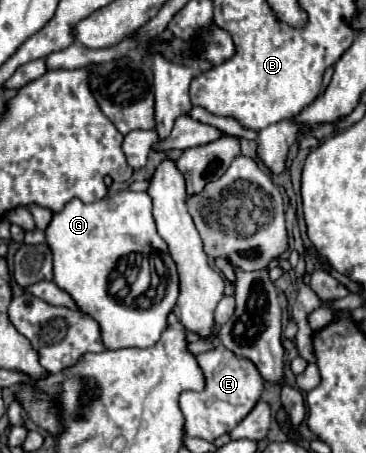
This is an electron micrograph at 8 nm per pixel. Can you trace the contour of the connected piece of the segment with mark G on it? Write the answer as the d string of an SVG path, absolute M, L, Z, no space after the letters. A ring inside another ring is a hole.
M123 191L113 197L105 197L95 203L83 203L71 199L63 211L53 213L51 223L45 229L45 239L53 251L53 281L59 289L67 291L83 313L93 317L103 335L107 349L123 347L151 347L159 341L167 327L167 315L173 311L179 295L179 283L175 265L169 257L167 243L161 239L151 213L151 197L147 193ZM161 251L161 261L167 265L165 295L155 299L155 305L147 309L127 307L118 301L111 301L108 292L111 269L115 269L121 257L130 253L151 253Z

